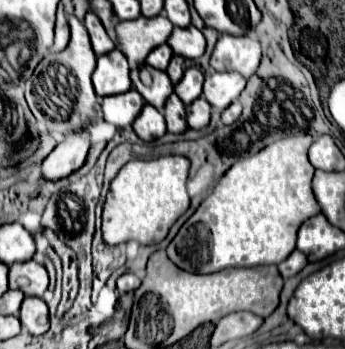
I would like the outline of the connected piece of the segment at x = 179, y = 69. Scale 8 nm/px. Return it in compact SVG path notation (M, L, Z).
M174 55L172 61L170 61L170 67L166 69L166 73L170 75L172 83L178 83L184 75L184 57L182 55Z

